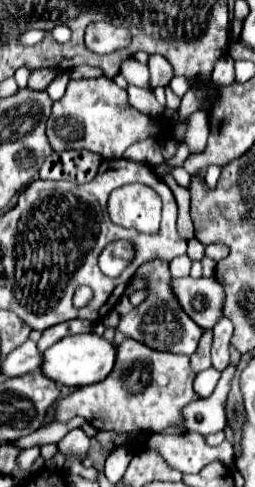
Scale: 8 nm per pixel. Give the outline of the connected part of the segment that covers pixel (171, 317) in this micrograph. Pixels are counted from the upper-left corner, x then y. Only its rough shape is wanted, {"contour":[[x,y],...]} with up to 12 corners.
{"contour":[[168,263],[138,269],[148,299],[118,329],[150,349],[192,355],[200,329],[174,301]]}

